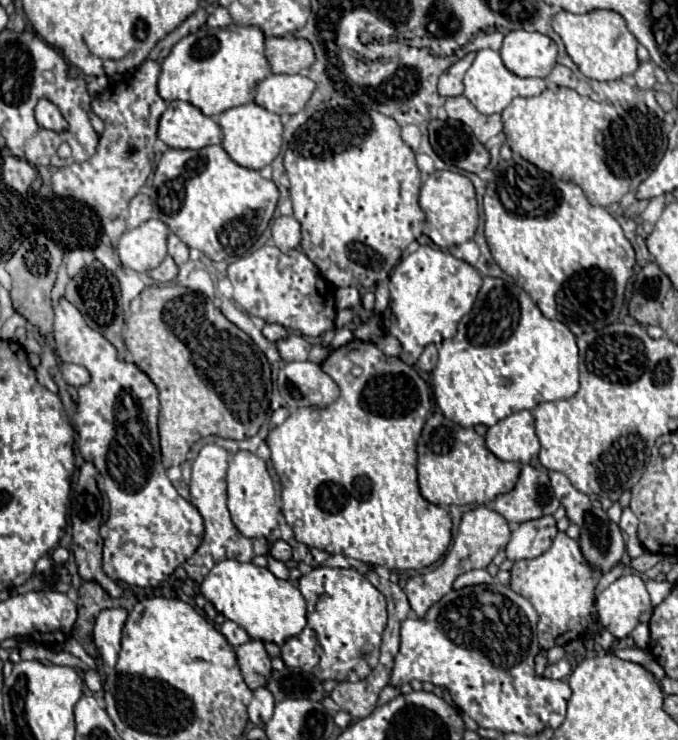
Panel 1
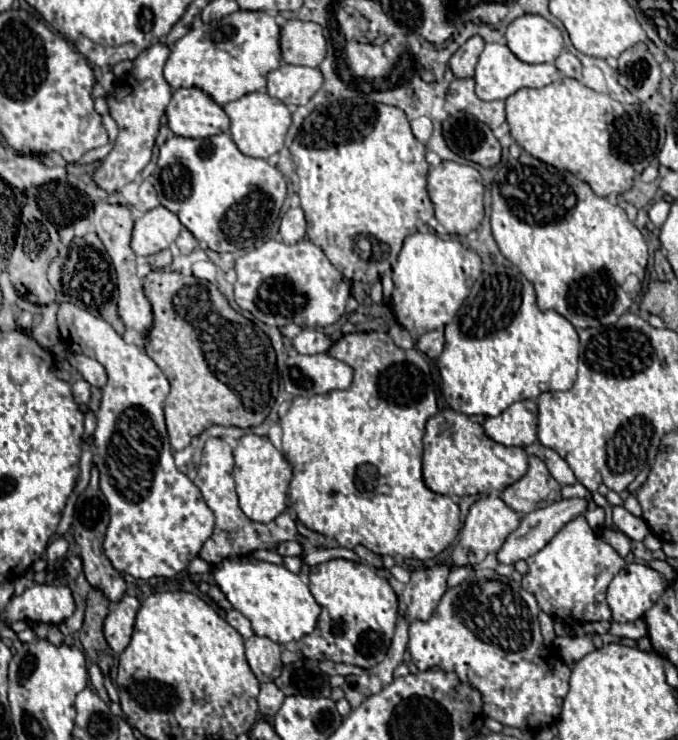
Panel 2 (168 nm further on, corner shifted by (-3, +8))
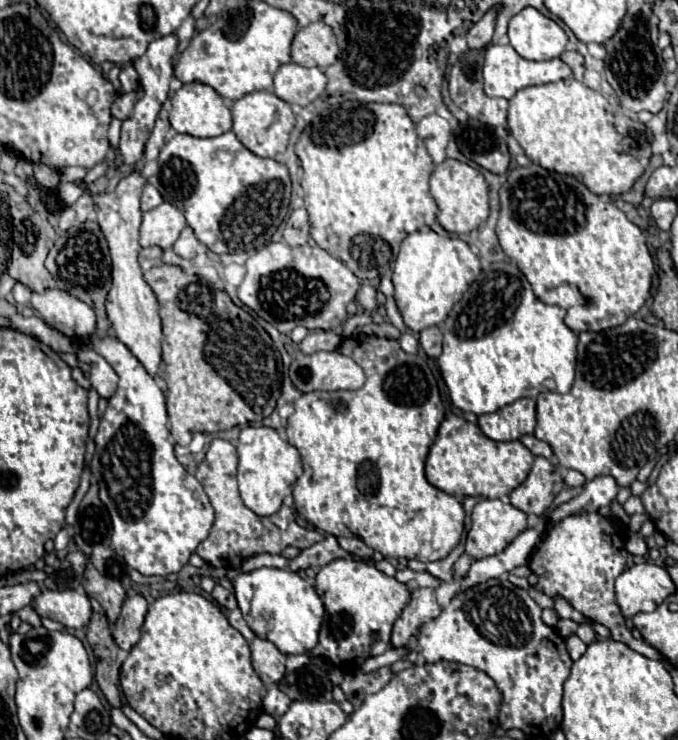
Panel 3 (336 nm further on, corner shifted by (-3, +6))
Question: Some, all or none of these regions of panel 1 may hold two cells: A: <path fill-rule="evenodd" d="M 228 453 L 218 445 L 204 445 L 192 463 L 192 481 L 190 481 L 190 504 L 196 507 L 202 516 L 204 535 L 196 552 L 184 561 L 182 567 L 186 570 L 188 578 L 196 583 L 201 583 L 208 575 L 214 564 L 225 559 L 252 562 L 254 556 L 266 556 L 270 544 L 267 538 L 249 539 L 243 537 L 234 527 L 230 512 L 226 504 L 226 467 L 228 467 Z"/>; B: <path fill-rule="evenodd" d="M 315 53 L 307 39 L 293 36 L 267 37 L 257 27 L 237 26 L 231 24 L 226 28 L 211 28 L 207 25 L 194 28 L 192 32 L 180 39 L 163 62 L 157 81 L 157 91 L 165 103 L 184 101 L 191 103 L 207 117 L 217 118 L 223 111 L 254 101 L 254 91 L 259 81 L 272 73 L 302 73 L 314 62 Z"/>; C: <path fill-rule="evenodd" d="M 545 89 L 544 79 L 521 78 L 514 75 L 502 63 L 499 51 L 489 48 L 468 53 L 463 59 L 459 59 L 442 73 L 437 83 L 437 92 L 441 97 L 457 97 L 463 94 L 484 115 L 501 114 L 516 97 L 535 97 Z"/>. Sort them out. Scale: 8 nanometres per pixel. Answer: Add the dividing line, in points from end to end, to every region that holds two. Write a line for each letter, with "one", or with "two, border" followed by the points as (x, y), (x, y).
A: one
B: two, border (265, 38), (263, 54), (270, 68)
C: two, border (475, 52), (474, 58), (462, 79), (463, 93)

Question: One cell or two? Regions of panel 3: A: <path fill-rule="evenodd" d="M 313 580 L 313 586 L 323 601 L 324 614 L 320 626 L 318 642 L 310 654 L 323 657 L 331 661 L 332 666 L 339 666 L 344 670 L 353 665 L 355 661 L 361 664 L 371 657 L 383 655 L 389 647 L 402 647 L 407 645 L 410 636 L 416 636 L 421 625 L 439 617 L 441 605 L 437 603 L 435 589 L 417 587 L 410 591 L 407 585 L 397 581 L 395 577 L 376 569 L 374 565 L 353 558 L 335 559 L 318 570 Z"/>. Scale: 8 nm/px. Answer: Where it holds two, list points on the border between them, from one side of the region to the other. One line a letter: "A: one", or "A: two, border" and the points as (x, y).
A: two, border (410, 591), (408, 600), (392, 625), (390, 637), (392, 645)

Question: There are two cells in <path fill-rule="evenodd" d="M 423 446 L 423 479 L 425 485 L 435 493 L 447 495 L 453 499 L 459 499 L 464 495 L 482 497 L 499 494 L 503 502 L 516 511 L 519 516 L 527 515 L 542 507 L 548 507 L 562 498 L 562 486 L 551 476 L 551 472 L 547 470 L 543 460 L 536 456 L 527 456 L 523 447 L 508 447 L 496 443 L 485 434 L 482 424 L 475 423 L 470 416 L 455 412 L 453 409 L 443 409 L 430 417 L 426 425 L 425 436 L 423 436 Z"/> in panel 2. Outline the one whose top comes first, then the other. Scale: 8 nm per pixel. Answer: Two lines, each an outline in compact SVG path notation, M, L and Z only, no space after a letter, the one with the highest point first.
M446 408L438 411L427 422L426 433L423 436L424 452L422 456L422 475L425 485L441 495L459 499L464 495L488 496L503 492L506 487L515 483L527 473L529 467L527 452L523 447L505 446L489 438L482 424L475 423L470 416Z
M528 456L528 462L527 473L498 493L503 502L519 516L548 507L562 498L562 486L551 476L543 460Z

